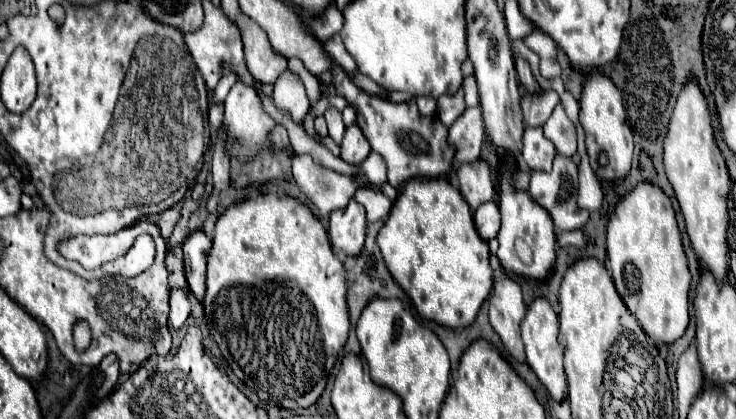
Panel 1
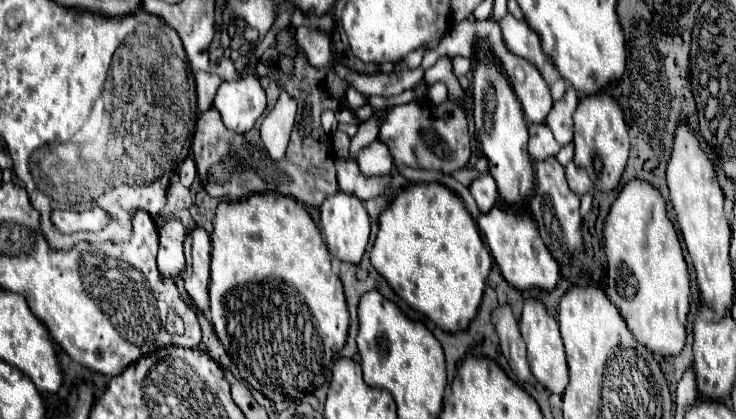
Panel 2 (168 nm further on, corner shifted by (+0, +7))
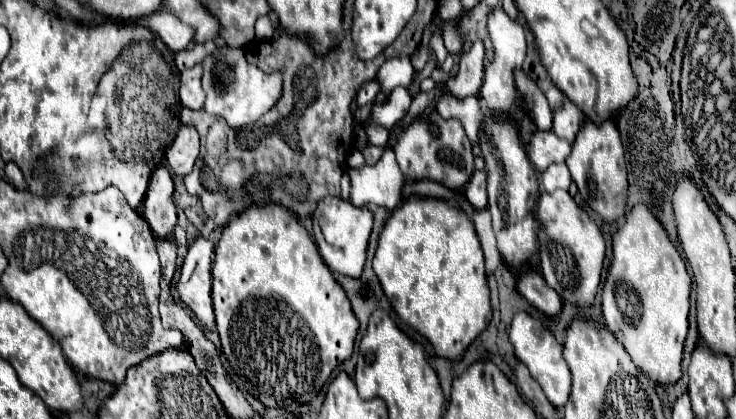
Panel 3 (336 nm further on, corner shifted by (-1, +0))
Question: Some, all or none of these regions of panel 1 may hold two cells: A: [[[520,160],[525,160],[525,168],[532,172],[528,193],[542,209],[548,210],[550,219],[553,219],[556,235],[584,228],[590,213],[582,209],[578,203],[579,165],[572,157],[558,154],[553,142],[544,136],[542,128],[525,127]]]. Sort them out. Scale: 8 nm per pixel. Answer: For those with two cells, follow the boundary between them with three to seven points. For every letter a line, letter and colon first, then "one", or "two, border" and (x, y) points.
A: two, border (557, 153), (547, 170), (531, 171)

